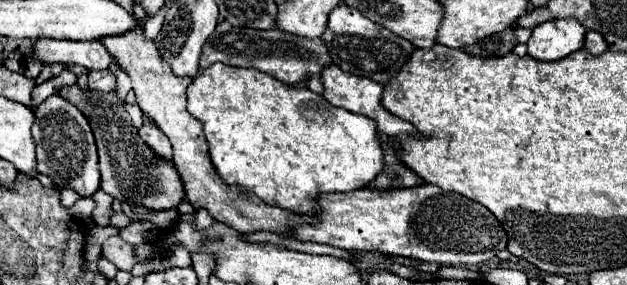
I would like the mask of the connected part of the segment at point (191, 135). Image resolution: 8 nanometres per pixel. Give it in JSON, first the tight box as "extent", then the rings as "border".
{"extent":[100,25,318,237],"border":[[[144,25],[134,27],[122,35],[108,35],[100,39],[108,51],[112,51],[118,57],[120,67],[130,75],[132,89],[136,93],[136,103],[140,109],[150,115],[158,127],[168,135],[174,155],[172,161],[184,181],[186,195],[190,205],[198,209],[206,209],[216,221],[226,223],[228,227],[240,231],[240,233],[256,233],[256,231],[270,231],[278,233],[282,237],[294,237],[296,225],[316,223],[318,219],[314,215],[296,215],[290,211],[284,211],[280,207],[272,207],[264,203],[260,197],[242,193],[236,187],[230,187],[224,183],[224,179],[216,173],[210,155],[208,155],[208,141],[202,133],[202,123],[198,119],[192,119],[192,115],[186,109],[186,87],[192,83],[192,79],[174,75],[168,63],[160,57],[160,51],[154,41],[144,37]]]}

